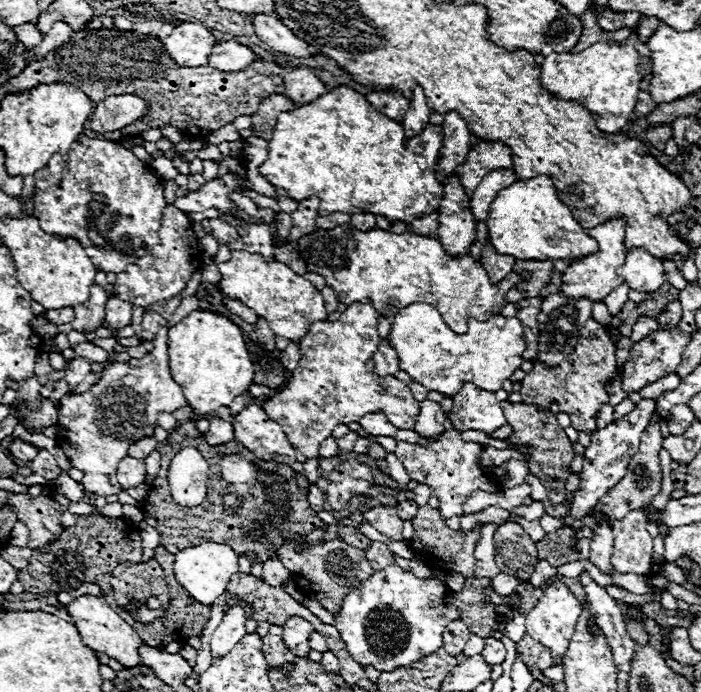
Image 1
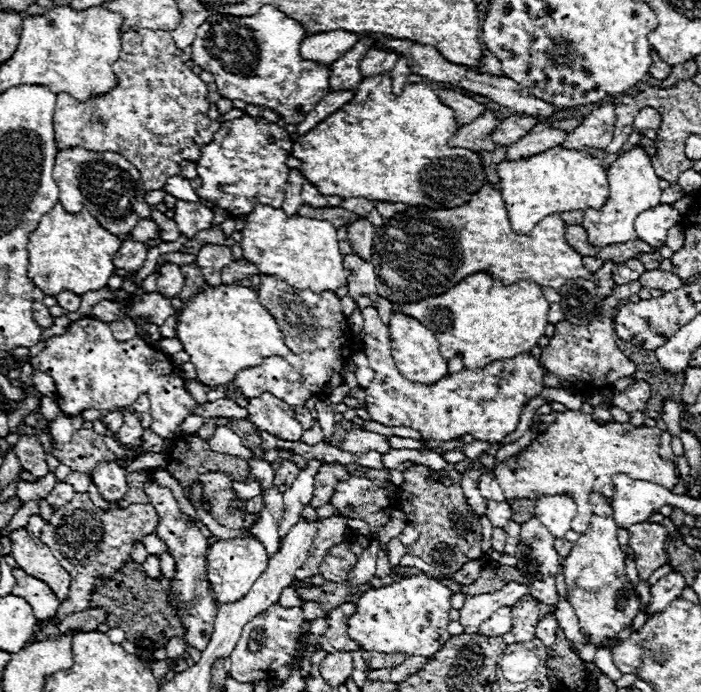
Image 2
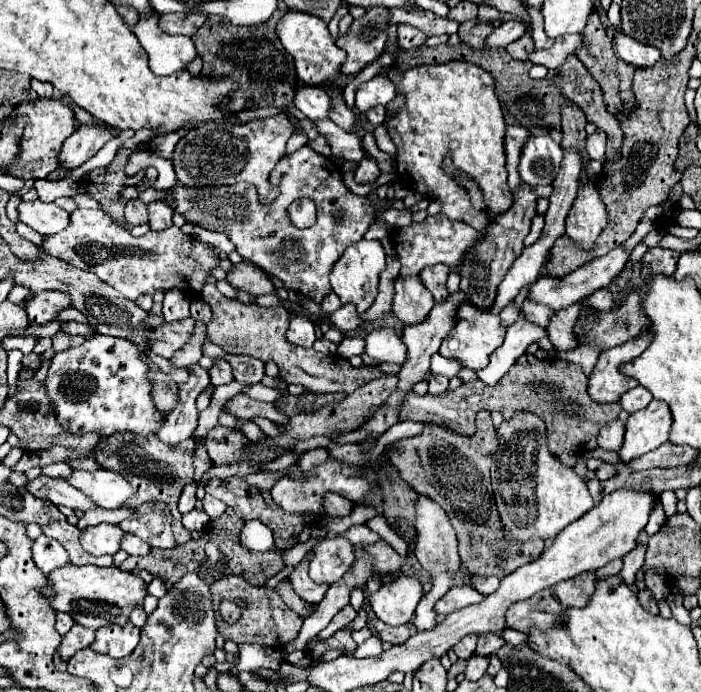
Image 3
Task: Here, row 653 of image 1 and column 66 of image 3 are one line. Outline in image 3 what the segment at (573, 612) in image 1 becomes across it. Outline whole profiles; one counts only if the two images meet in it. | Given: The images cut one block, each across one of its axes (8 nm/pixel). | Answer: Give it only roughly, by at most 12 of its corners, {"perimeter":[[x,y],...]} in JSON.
{"perimeter":[[44,534],[32,556],[46,574],[70,564],[64,546]]}

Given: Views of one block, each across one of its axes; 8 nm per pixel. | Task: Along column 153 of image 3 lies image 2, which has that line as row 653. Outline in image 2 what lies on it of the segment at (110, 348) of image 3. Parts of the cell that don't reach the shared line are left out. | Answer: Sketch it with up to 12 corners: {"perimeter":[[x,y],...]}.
{"perimeter":[[448,586],[370,588],[346,634],[366,652],[430,658],[450,640]]}

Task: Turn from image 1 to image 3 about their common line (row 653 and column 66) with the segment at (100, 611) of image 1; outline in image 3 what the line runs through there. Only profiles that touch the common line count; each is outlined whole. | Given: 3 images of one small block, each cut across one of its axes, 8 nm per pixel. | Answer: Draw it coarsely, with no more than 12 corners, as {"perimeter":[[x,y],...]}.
{"perimeter":[[60,98],[20,104],[28,114],[10,174],[46,178],[76,130]]}

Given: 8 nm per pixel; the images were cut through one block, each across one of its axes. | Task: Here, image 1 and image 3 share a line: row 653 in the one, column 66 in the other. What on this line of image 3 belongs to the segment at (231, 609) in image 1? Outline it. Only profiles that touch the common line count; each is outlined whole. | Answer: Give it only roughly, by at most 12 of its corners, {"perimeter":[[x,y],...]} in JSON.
{"perimeter":[[20,202],[20,222],[48,236],[70,222],[56,204]]}

